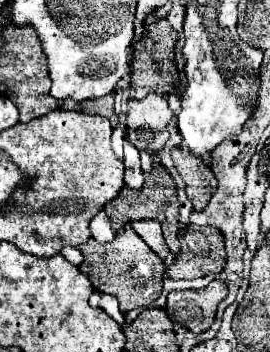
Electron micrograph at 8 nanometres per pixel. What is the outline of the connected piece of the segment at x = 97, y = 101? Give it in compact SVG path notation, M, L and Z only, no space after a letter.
M108 94L104 98L94 98L94 100L82 100L82 102L74 102L74 100L62 100L60 108L64 110L80 110L84 114L102 114L106 116L112 126L118 126L118 116L114 114L114 98Z

